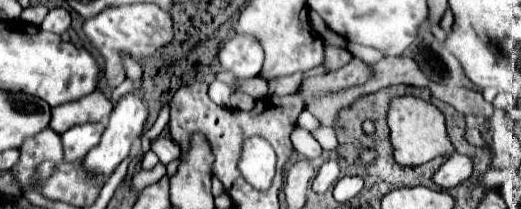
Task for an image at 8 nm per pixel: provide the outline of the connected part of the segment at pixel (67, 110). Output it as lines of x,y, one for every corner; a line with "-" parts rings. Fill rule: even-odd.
94,91
78,101
70,101
66,105
58,105
52,109
52,119
50,119
50,129
54,129
58,135
68,131
74,125
86,123
86,121
102,121
108,117
112,111
110,101

